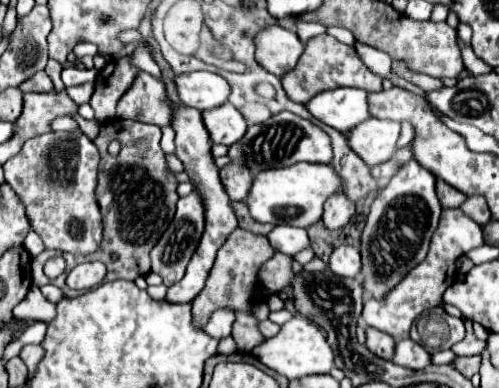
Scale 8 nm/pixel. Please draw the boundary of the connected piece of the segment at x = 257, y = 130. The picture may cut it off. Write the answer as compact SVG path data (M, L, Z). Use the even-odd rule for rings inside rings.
M283 111L283 113L269 117L261 125L251 125L247 129L247 133L241 137L241 141L237 141L229 147L227 157L231 161L241 159L243 165L247 165L251 169L251 173L259 173L269 167L287 167L287 165L293 165L299 161L325 165L331 161L331 139L315 123L301 119L289 111Z

